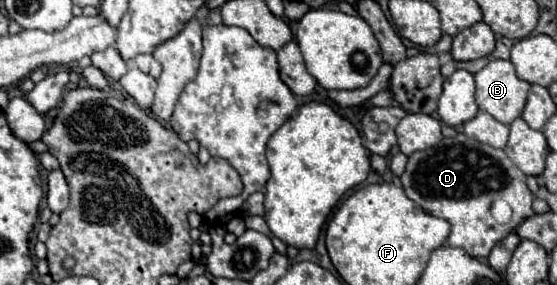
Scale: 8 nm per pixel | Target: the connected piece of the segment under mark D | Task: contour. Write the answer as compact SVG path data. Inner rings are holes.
M464 134L454 138L442 138L436 146L416 152L408 158L406 172L402 174L402 186L416 204L428 214L450 222L452 232L448 238L450 246L464 248L474 258L484 258L490 250L510 232L518 228L522 220L532 216L532 192L526 186L526 176L518 166L504 154L504 150L482 144ZM496 198L506 200L514 216L508 224L496 224L490 214L490 206Z

